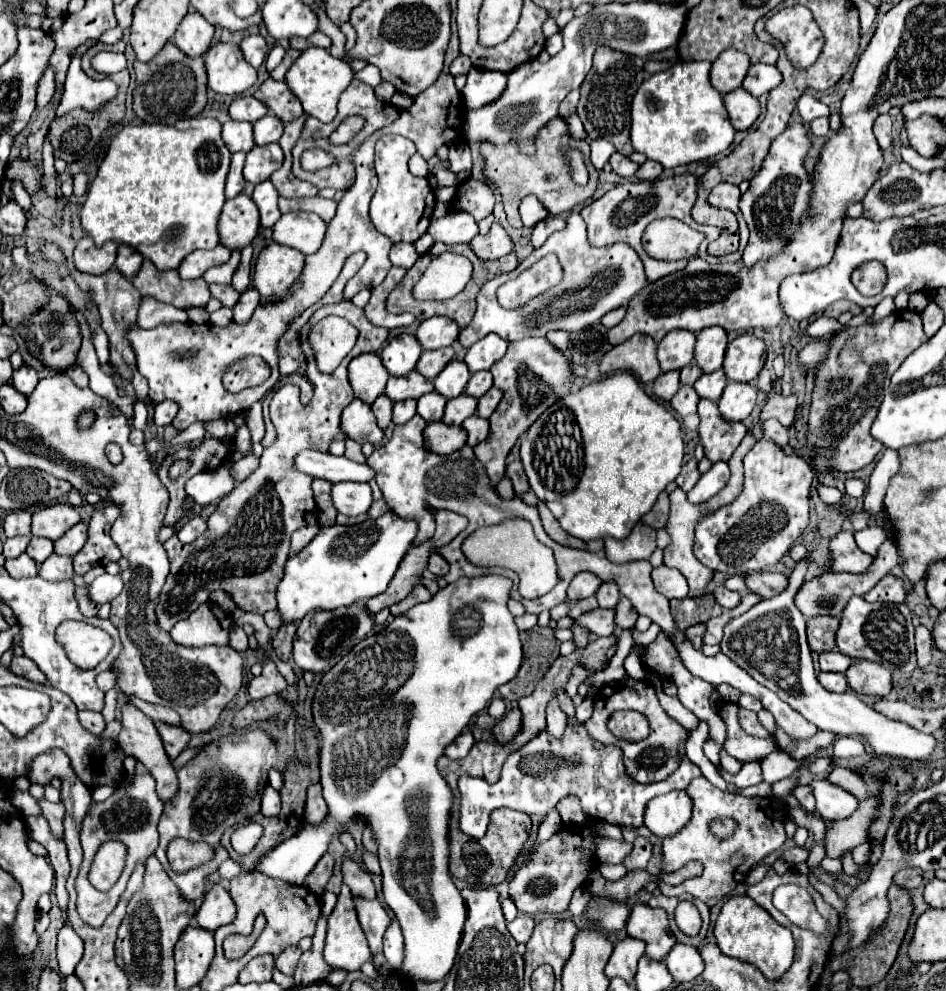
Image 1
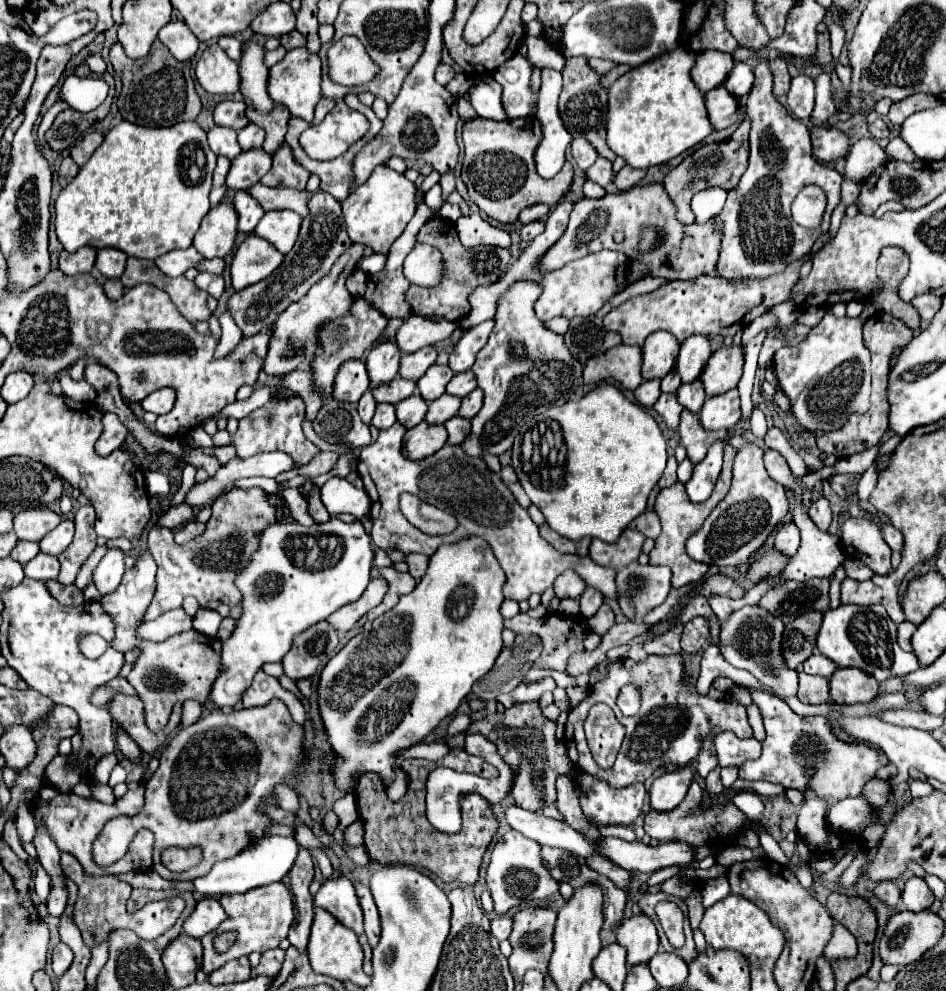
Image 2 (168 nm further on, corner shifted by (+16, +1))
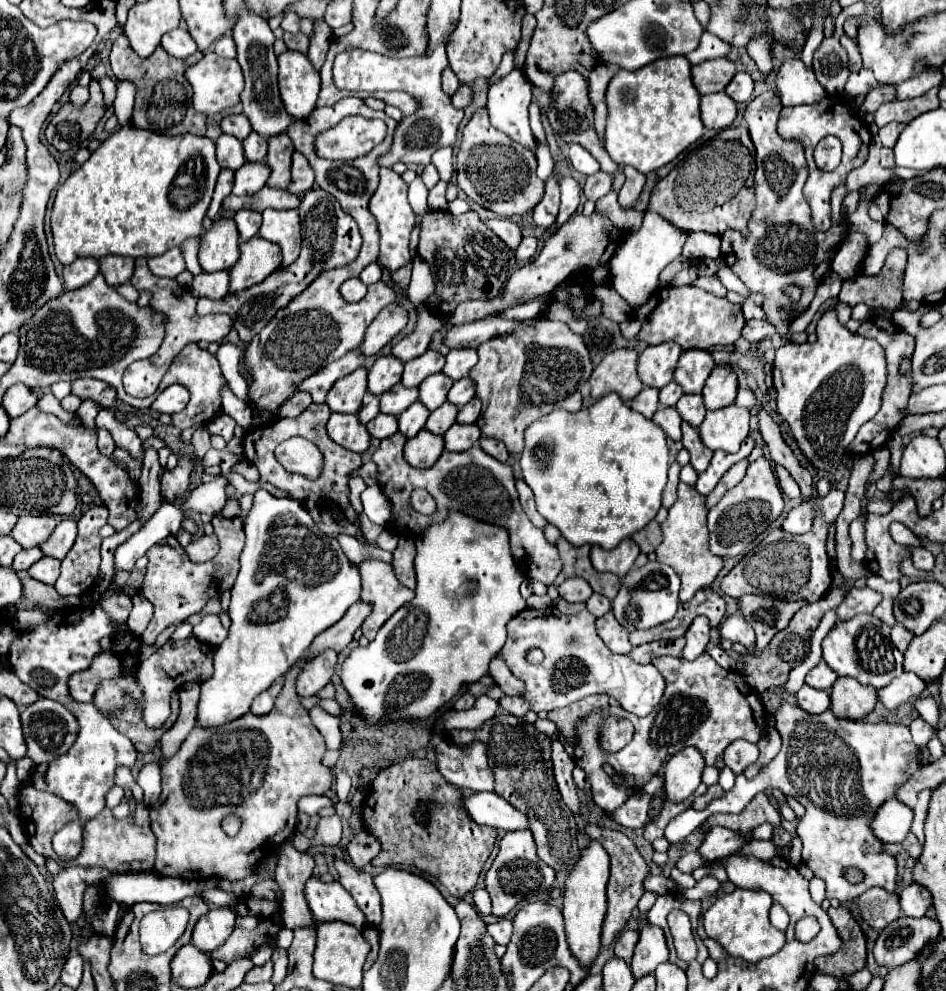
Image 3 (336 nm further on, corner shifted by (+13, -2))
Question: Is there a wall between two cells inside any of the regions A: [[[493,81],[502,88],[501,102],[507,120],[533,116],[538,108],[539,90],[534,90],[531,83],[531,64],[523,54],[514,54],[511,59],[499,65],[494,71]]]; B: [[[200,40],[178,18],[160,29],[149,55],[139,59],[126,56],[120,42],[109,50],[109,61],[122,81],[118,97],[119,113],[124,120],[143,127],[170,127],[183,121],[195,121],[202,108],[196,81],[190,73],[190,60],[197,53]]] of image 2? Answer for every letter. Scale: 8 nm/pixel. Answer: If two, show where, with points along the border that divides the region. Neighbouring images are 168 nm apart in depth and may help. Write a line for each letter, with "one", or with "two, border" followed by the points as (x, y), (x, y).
A: one
B: two, border (157, 40), (178, 60), (189, 60)

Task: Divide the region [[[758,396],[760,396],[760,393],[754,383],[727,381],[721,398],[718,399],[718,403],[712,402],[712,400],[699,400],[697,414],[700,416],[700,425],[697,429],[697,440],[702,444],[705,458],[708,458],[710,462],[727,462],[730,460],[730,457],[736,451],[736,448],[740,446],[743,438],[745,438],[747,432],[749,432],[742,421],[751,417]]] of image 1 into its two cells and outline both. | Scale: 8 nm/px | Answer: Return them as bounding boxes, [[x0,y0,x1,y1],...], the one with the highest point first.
[[718,381,760,422],[697,399,748,463]]

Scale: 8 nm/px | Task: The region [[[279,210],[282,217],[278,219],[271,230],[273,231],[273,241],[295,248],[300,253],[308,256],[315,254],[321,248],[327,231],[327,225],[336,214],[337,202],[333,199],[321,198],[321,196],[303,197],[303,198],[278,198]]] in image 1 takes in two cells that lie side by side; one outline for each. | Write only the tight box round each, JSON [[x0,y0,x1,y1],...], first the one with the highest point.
[[278,196,337,224],[271,211,327,256]]

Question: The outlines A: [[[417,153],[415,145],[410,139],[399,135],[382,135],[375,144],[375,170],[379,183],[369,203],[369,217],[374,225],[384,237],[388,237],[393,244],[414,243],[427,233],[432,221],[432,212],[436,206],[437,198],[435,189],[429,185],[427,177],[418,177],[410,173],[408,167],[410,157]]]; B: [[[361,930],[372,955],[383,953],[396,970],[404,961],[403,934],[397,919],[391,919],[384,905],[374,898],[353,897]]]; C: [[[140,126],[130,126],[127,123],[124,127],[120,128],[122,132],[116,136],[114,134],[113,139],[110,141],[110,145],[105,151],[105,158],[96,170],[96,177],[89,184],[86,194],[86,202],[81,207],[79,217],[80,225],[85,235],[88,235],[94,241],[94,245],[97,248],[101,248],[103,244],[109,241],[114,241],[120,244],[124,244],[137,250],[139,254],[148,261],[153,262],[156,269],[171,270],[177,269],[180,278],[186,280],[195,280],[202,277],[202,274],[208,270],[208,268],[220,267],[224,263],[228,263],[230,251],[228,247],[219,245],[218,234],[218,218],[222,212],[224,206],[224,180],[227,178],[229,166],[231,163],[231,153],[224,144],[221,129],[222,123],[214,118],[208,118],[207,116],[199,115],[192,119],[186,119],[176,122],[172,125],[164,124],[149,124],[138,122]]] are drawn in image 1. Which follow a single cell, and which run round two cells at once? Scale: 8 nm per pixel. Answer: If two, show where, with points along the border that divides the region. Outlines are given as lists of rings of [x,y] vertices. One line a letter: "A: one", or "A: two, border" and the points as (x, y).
A: one
B: two, border (391, 919), (382, 937), (381, 949), (383, 952)
C: two, border (219, 245), (210, 248), (194, 249), (179, 263), (177, 268)

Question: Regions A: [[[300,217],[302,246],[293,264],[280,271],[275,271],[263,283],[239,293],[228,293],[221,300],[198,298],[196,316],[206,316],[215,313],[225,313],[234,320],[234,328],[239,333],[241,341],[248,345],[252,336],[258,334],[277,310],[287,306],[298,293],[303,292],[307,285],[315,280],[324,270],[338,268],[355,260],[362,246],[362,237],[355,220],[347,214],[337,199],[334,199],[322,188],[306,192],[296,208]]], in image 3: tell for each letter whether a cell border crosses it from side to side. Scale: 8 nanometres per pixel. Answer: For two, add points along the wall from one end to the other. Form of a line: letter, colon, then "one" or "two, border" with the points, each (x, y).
A: one

